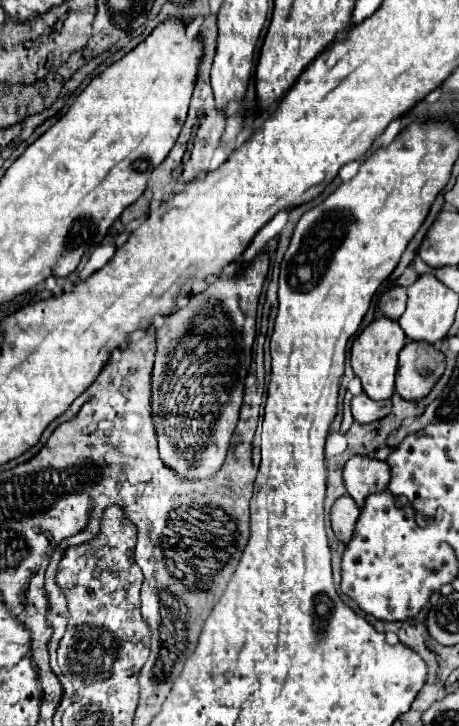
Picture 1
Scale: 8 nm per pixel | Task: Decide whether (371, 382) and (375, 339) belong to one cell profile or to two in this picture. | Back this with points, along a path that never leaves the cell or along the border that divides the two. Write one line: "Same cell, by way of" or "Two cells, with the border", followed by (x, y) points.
Same cell, by way of (376, 365), (380, 341)

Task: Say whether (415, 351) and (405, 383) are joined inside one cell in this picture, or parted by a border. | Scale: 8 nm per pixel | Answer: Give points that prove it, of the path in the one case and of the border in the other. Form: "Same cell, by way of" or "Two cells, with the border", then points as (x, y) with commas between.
Same cell, by way of (409, 366)

